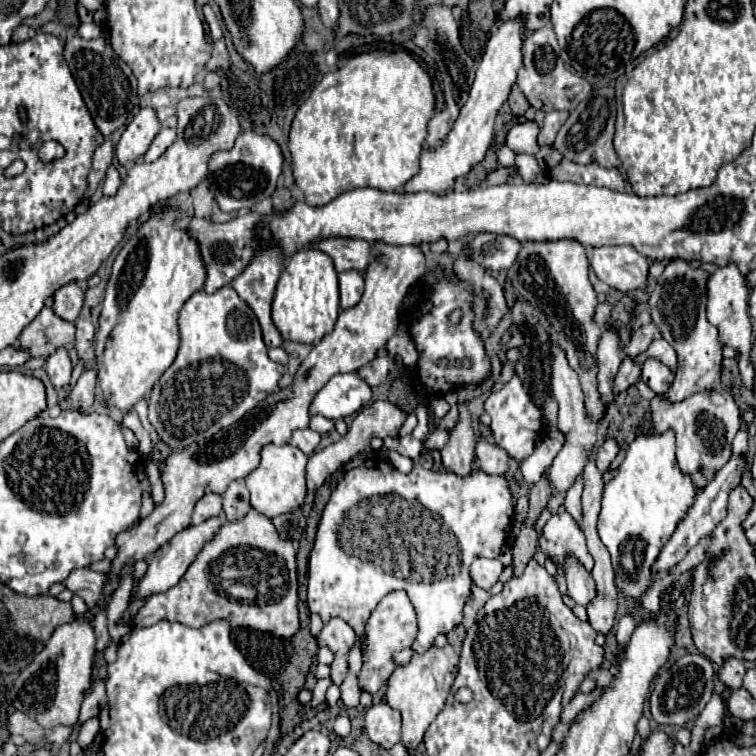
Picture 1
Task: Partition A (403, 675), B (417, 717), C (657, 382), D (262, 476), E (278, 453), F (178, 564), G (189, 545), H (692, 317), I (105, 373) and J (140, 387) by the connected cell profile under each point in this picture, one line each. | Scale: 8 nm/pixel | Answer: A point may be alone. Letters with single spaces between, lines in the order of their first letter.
A B
C
D E
F G
H
I J

